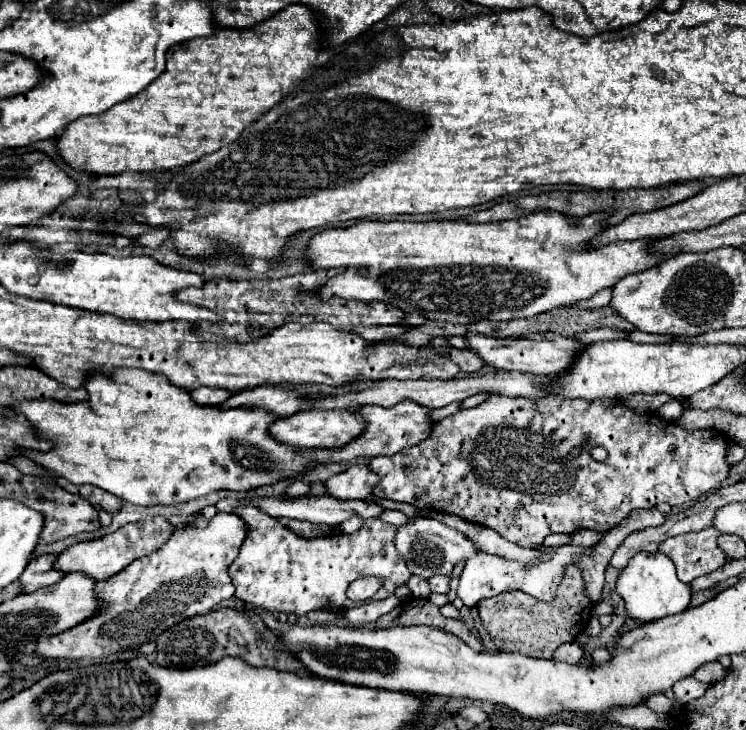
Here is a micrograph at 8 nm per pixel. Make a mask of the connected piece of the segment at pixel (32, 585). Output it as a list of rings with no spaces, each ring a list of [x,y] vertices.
[[[42,555],[28,563],[24,573],[20,575],[20,583],[26,593],[32,593],[40,587],[50,587],[64,577],[64,573],[54,569],[56,559],[58,559],[56,555]]]

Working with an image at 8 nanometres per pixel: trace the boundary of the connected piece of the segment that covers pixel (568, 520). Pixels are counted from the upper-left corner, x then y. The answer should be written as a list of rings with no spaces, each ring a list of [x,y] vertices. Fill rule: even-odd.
[[[492,395],[488,401],[484,401],[482,405],[478,405],[478,407],[474,407],[474,409],[460,409],[458,413],[454,413],[454,415],[450,415],[450,417],[446,417],[446,419],[442,419],[442,421],[438,421],[434,427],[432,427],[432,433],[430,433],[430,437],[428,439],[424,439],[420,445],[414,445],[412,449],[404,449],[404,453],[396,453],[396,455],[390,455],[390,457],[374,457],[372,461],[370,461],[370,469],[374,471],[374,473],[378,473],[380,475],[380,485],[376,487],[376,491],[374,491],[374,497],[380,497],[380,499],[392,499],[392,501],[402,501],[402,503],[410,503],[410,505],[414,505],[414,507],[426,507],[426,509],[434,509],[434,511],[444,511],[444,513],[454,513],[454,515],[458,515],[458,517],[462,517],[462,519],[466,519],[466,521],[470,521],[470,523],[476,523],[476,525],[484,525],[484,527],[490,527],[490,529],[494,529],[498,535],[502,535],[504,539],[508,539],[508,541],[512,541],[512,543],[516,543],[516,545],[520,545],[520,547],[526,547],[526,549],[536,549],[536,547],[540,547],[542,543],[544,543],[544,539],[548,537],[548,535],[552,535],[552,533],[574,533],[574,531],[578,531],[578,529],[592,529],[592,531],[606,531],[606,529],[612,529],[612,527],[616,527],[622,519],[626,519],[634,509],[650,509],[650,507],[656,507],[658,503],[670,503],[672,507],[678,507],[678,505],[686,505],[686,503],[690,503],[690,501],[694,501],[694,499],[698,499],[698,497],[702,497],[702,495],[706,495],[708,491],[712,491],[712,489],[716,489],[716,487],[720,487],[720,483],[722,481],[726,481],[726,477],[728,477],[728,471],[730,471],[730,467],[728,467],[728,463],[726,463],[726,459],[724,459],[724,453],[726,453],[726,445],[728,445],[728,437],[724,435],[724,433],[720,433],[720,435],[716,435],[714,431],[694,431],[694,433],[688,433],[688,431],[684,431],[684,429],[680,429],[680,427],[676,427],[676,425],[672,425],[672,423],[664,423],[660,417],[654,417],[654,413],[648,413],[648,415],[642,415],[642,413],[636,413],[636,411],[632,411],[632,409],[628,409],[628,407],[624,407],[618,399],[616,401],[608,401],[608,399],[598,399],[598,401],[584,401],[584,399],[562,399],[562,397],[546,397],[546,399],[526,399],[526,397],[502,397],[502,395]],[[598,445],[602,445],[606,451],[608,451],[608,457],[606,457],[606,461],[594,461],[592,457],[590,457],[590,451],[594,449],[594,447],[598,447]],[[580,447],[580,453],[576,455],[576,457],[570,457],[570,453],[572,453],[572,449],[578,449]]]

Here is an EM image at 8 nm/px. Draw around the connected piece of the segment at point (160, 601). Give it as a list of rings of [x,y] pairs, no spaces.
[[[216,513],[206,529],[196,529],[194,525],[176,529],[158,551],[136,559],[128,569],[116,573],[116,577],[96,585],[102,601],[100,615],[56,637],[44,637],[44,641],[36,645],[36,653],[52,659],[114,655],[124,649],[138,649],[142,643],[158,637],[166,629],[170,617],[180,617],[180,621],[184,621],[208,613],[234,595],[228,567],[236,559],[244,539],[246,525],[234,513]]]

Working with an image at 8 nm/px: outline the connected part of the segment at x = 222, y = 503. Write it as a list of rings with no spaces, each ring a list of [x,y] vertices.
[[[322,495],[322,497],[284,497],[284,499],[278,499],[278,497],[256,497],[256,499],[242,499],[242,501],[238,501],[238,499],[220,499],[216,503],[216,509],[218,511],[234,511],[236,505],[246,505],[246,503],[256,505],[258,509],[262,509],[264,513],[268,513],[274,519],[290,517],[290,519],[302,519],[302,521],[310,521],[310,523],[324,523],[324,525],[330,525],[330,527],[336,527],[336,525],[344,523],[350,517],[378,519],[384,513],[384,507],[378,505],[378,503],[352,501],[352,499],[350,501],[340,501],[340,499],[334,499],[330,495]]]

